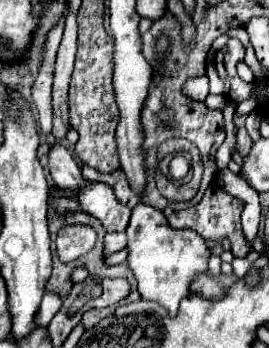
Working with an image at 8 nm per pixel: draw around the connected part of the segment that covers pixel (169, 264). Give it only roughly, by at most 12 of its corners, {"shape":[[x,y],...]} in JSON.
{"shape":[[137,204],[127,228],[143,300],[177,314],[207,242]]}

